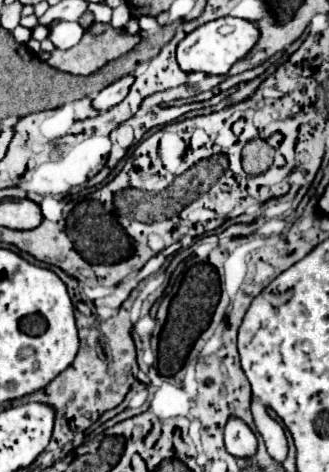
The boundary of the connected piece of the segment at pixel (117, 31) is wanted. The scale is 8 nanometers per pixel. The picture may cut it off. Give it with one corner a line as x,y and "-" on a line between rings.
94,22
82,36
82,40
70,48
70,50
54,50
48,64
56,70
62,70
62,72
70,72
70,74
92,74
96,70
100,70
104,64
120,58
122,54
130,52
138,42
142,40
142,36
130,36
126,30
122,28
114,28
112,24
102,24
102,22

